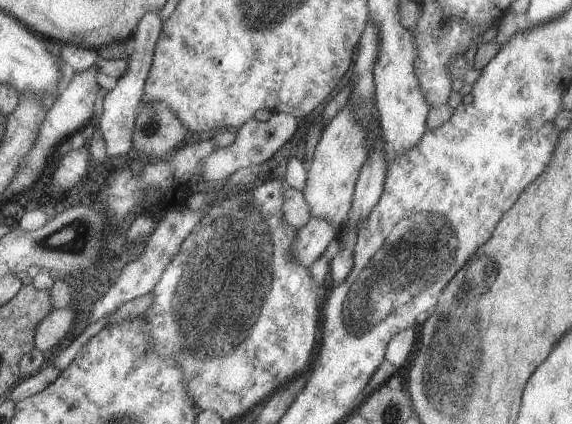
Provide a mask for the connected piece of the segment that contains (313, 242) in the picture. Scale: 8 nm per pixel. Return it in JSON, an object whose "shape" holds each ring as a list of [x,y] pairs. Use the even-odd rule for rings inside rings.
{"shape":[[[311,218],[307,225],[297,231],[293,241],[293,255],[307,268],[323,255],[332,239],[340,236],[340,230],[323,218]]]}

